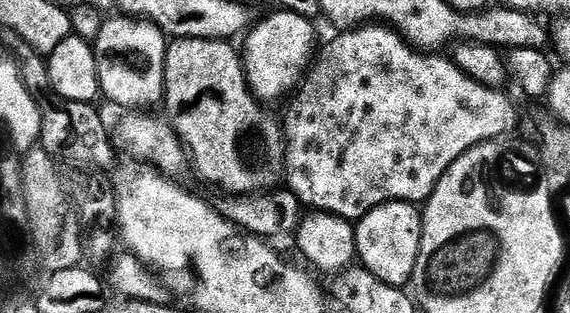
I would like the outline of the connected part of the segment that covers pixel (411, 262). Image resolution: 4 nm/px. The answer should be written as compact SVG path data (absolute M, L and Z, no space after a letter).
M384 202L382 206L366 212L355 226L357 258L360 265L372 272L380 282L386 282L387 285L398 288L408 287L421 247L421 216L422 211L411 202Z

